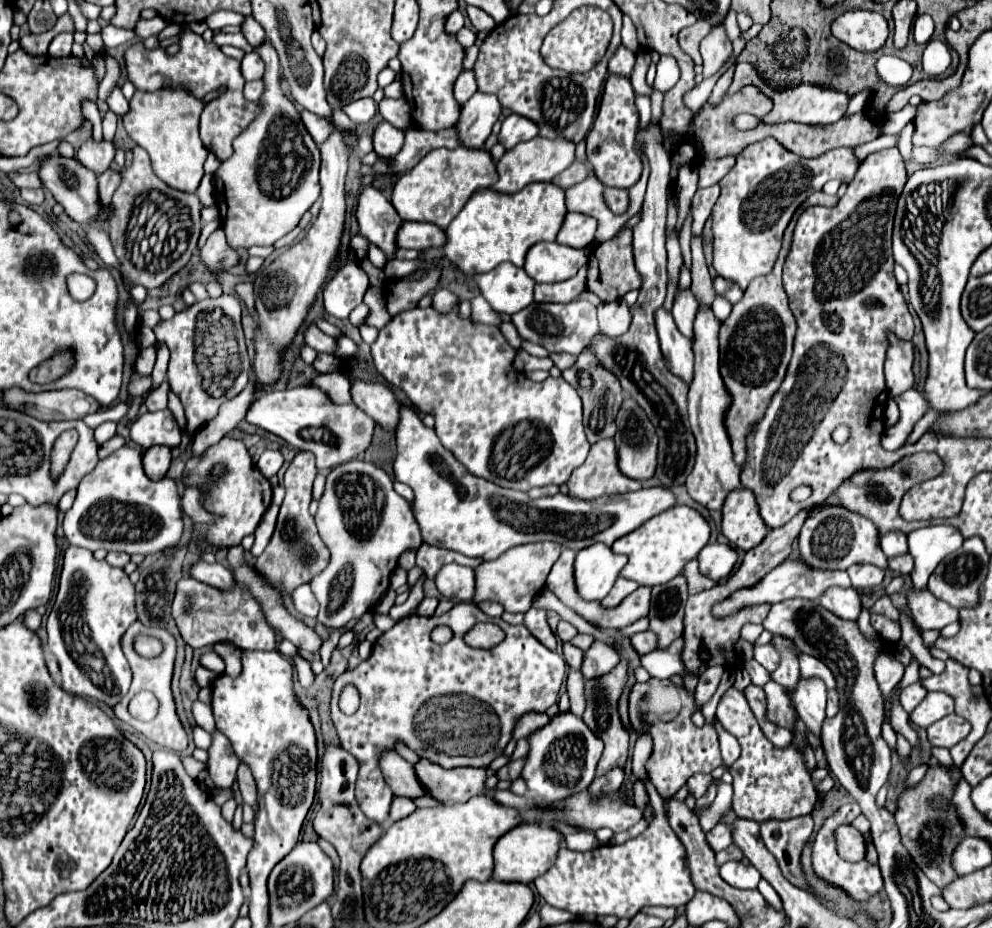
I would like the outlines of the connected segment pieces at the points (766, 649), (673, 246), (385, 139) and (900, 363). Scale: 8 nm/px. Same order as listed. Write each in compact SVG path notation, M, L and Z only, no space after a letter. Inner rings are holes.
M767 643L763 647L755 647L755 661L759 661L769 673L779 667L779 651L773 647L773 643Z
M675 231L667 239L669 239L667 241L667 277L669 279L667 279L667 297L665 297L663 307L669 311L669 307L673 307L673 297L675 297L675 291L677 291L679 271L683 267L683 253L681 253Z
M381 121L373 131L373 147L379 157L383 155L397 155L403 147L403 131L393 127L391 123Z
M893 337L889 341L885 359L885 381L891 395L901 395L913 387L913 345L911 341L901 341Z

